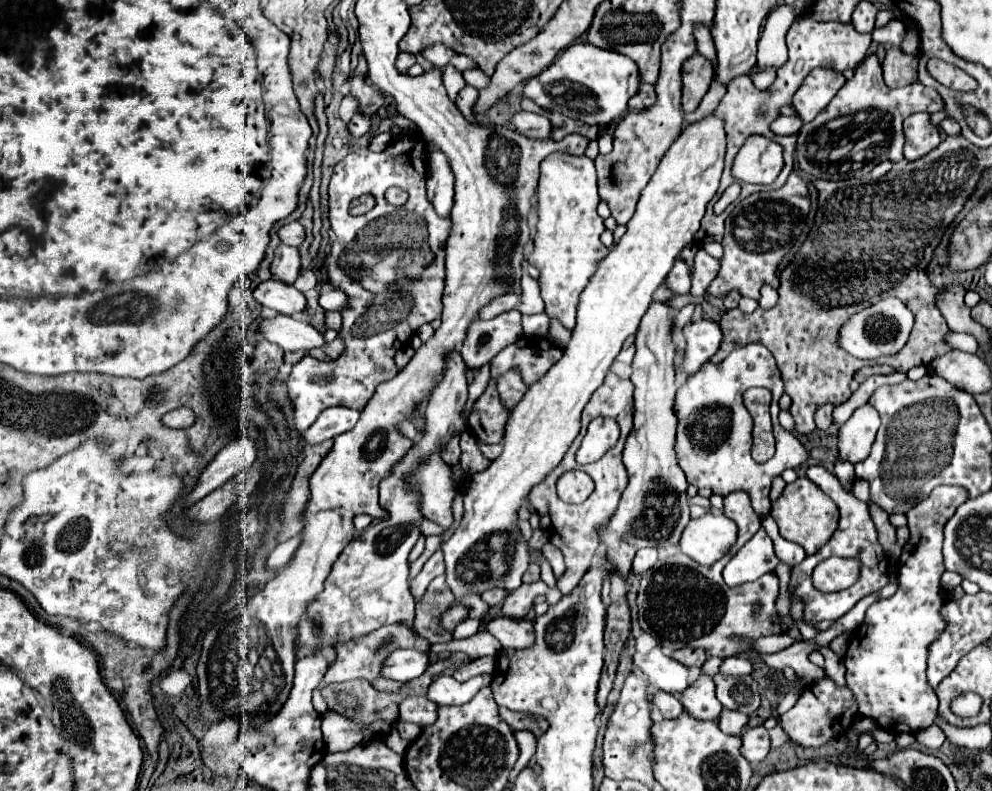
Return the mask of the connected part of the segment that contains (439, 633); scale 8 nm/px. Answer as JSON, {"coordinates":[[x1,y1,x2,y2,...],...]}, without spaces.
{"coordinates":[[436,577,420,601,416,601,416,617,414,617,414,629,418,635,428,639,430,643,444,643,450,641,452,635,442,629,440,617,444,611,452,607,454,595,446,587,446,577]]}

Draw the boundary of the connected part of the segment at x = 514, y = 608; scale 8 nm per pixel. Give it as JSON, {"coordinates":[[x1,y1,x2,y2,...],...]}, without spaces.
{"coordinates":[[536,581,536,583,530,583,530,585,520,585,516,591,512,591,506,597,506,601,502,605,502,615,510,617,510,619,522,619,532,609,536,595,542,594,546,595,547,602,553,603,553,605,562,598,557,587,553,590,548,585,544,585,542,581]]}

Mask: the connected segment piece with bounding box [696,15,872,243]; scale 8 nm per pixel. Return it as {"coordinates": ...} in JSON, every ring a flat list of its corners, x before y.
{"coordinates":[[800,15,794,19,794,23,790,25,788,33,786,33,786,45,788,45,788,61,778,69,778,75,774,79,774,83,766,89,760,91,754,87,752,79,748,79,748,75,738,75,738,79,732,79,728,83,728,93,722,97,720,105,716,107,714,115,718,115,724,121,724,129,726,129,726,167,724,167,724,175,720,181,720,189,716,193,716,197,710,201,706,215,702,219,702,225,698,229,696,235,696,243,704,243,704,241,720,241,724,237,724,219,726,213,722,215,714,215,712,205,716,203,716,199,722,195,722,191,734,181,730,169,732,169,732,161,738,153,738,149,742,147,742,141,750,135,762,135,762,137,776,137,770,129,772,121,780,115,780,107,790,105,794,93,798,91,798,87,802,85,802,81,806,79,806,75,812,69,832,69,832,71,846,71,846,69,856,69,856,65,866,57,868,47,870,47,870,35,862,35,858,33,852,25,846,23,838,23,838,21,816,21,812,17]]}

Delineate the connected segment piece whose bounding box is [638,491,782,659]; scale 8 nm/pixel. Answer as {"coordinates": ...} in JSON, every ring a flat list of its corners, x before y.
{"coordinates":[[736,491,724,497,724,515,738,525,738,541,732,551,718,563,706,567,684,557,660,559,648,575,642,577,638,593,638,615,644,631,656,635,666,651,676,651,682,647,700,647,708,655,730,657,742,651,752,651,746,643,730,641,730,635,740,635,744,639,758,639,764,635,780,635,780,619,776,615,774,603,779,593,779,579,775,573,766,573,754,582,739,587,726,587,722,579,722,569,728,559,760,529,760,517,750,505,750,497,744,491]]}

